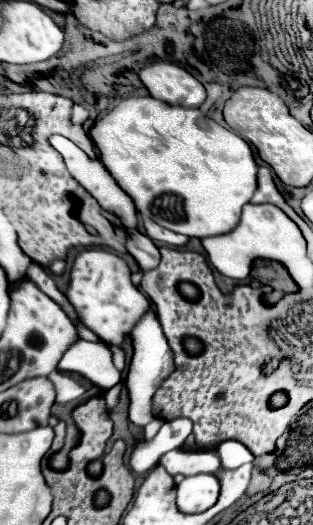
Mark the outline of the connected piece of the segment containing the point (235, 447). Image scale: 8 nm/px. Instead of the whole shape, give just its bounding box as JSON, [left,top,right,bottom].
[226,440,254,468]

